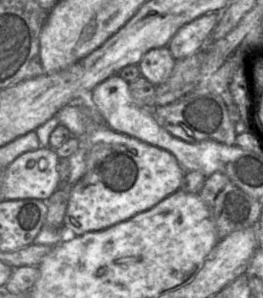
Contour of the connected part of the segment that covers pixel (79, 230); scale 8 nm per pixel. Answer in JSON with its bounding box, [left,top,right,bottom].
[63,92,185,236]

